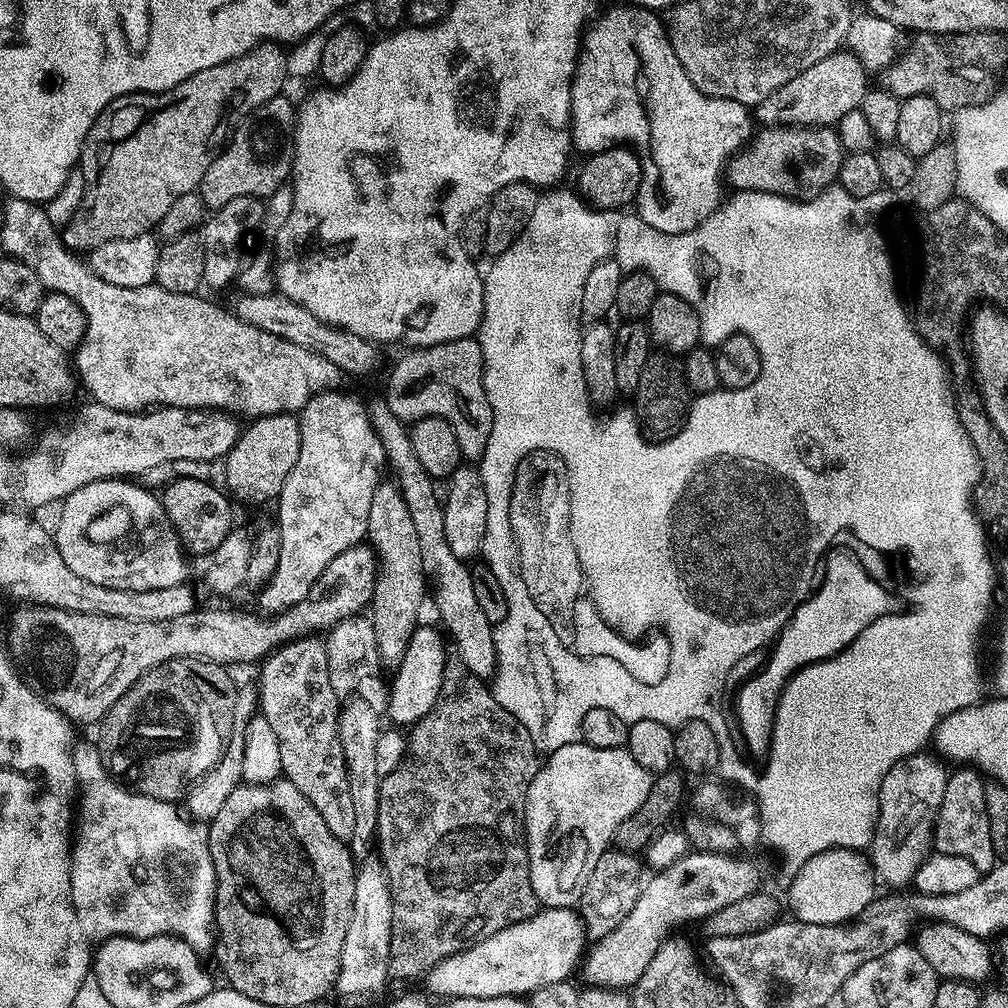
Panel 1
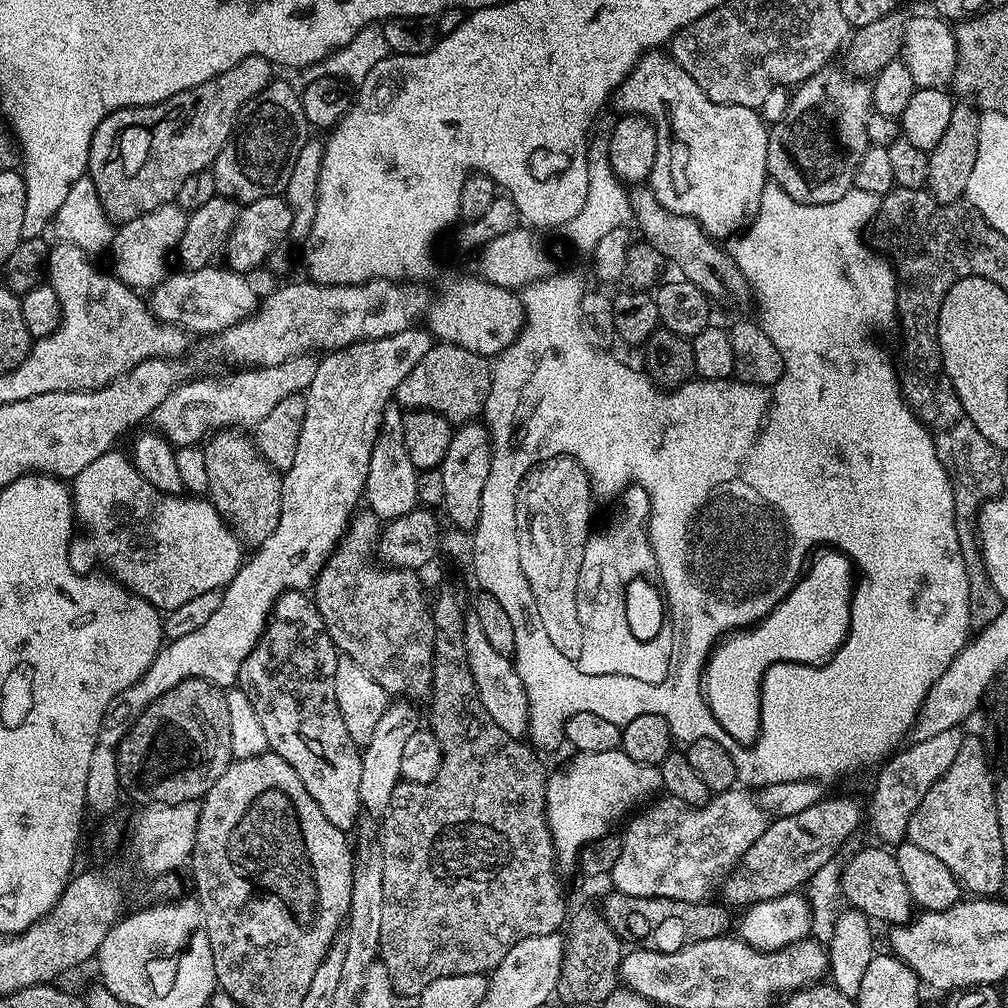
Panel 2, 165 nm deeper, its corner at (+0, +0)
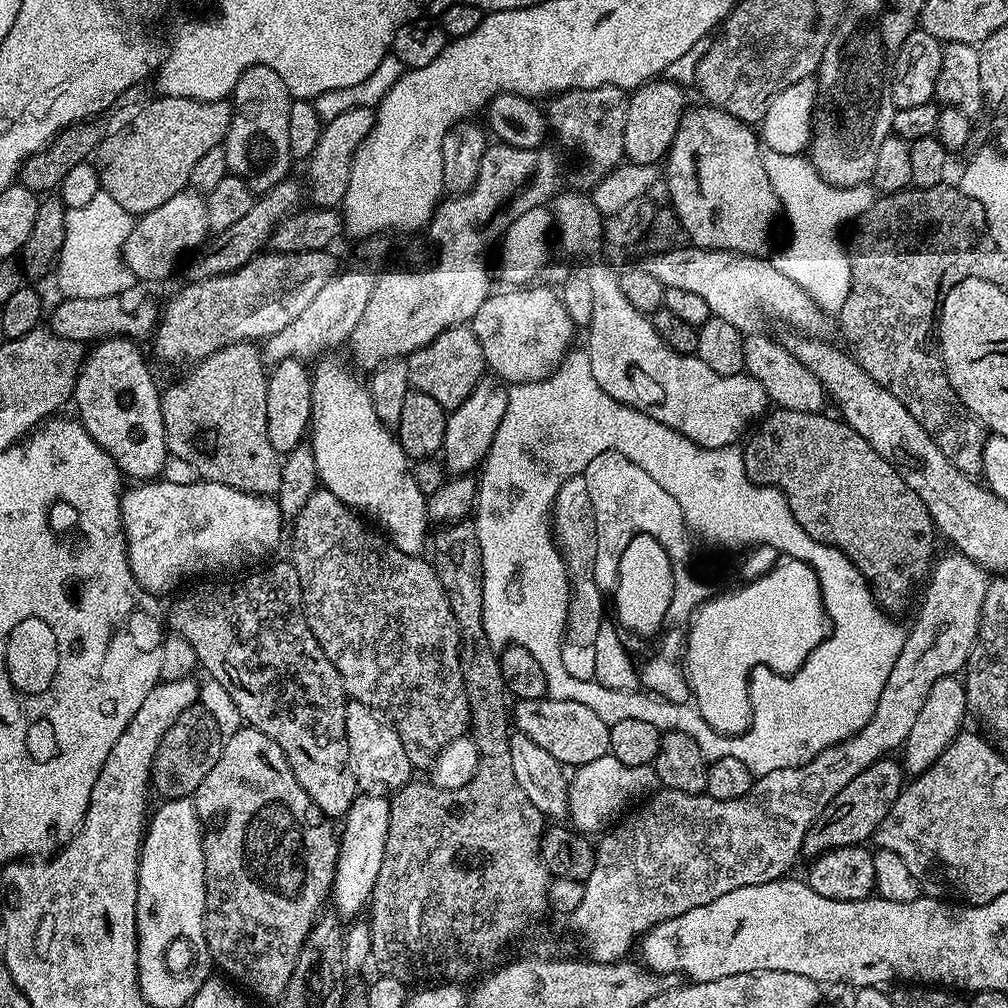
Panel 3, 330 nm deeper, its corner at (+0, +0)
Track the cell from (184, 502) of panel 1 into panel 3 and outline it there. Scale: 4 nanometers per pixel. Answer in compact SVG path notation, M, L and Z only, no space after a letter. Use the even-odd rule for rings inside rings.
M114 336L101 339L91 345L86 359L80 365L80 373L76 379L76 391L74 393L74 405L80 413L78 419L84 428L114 458L114 462L120 468L125 477L133 476L136 482L152 482L163 473L164 463L168 455L166 446L166 426L162 422L160 410L161 389L156 389L156 380L140 353L140 348L135 339L123 336Z

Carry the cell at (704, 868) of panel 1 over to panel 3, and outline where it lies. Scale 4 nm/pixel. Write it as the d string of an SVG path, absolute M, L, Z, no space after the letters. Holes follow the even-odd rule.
M881 758L871 764L866 771L858 774L848 785L842 789L834 799L828 803L828 808L810 826L804 839L803 855L815 858L832 848L845 848L846 846L860 846L875 837L878 826L886 814L890 814L890 806L898 798L900 789L906 783L906 773L899 759Z

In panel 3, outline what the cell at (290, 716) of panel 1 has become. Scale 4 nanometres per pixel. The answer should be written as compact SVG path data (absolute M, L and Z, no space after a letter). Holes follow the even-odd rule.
M284 562L284 564L272 564L269 568L262 569L261 572L251 572L244 574L249 574L249 576L242 577L237 584L208 584L205 588L196 588L193 592L186 593L185 596L177 595L175 597L177 600L173 602L172 609L167 609L166 612L167 627L175 635L182 637L186 642L190 642L190 646L194 646L199 667L205 668L211 679L222 682L222 686L226 686L226 691L230 693L230 698L234 698L234 706L238 706L241 717L251 727L257 728L262 734L266 734L266 738L274 738L274 742L278 742L278 746L282 746L282 754L286 754L286 758L290 762L290 770L294 770L294 778L298 778L302 790L306 790L306 794L310 794L310 798L323 810L324 815L329 818L343 818L348 815L350 806L356 801L358 795L356 778L350 768L348 739L346 738L346 710L348 709L349 697L345 693L344 683L338 674L338 670L330 662L330 658L326 658L322 646L318 646L318 642L306 622L302 590L295 566L291 562Z

